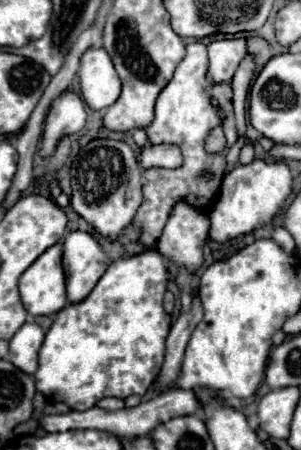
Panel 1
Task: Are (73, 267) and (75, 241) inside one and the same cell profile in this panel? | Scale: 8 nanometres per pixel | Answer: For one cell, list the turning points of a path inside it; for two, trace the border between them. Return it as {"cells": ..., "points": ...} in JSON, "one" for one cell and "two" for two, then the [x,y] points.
{"cells":"one","points":[[73,254]]}

